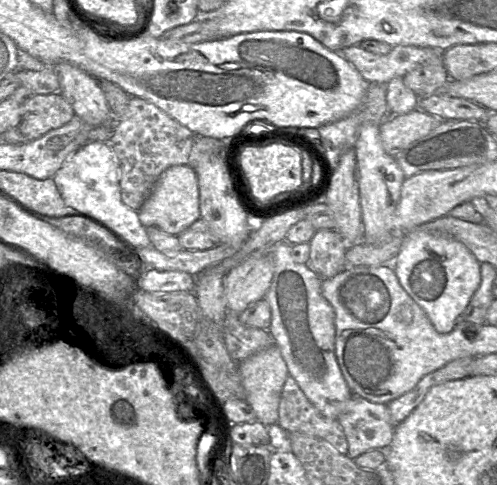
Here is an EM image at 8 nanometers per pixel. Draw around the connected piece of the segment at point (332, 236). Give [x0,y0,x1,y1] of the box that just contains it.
[307,230,349,279]

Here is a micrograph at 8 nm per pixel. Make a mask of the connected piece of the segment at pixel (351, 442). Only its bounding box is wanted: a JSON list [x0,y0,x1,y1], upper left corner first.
[338,396,396,459]

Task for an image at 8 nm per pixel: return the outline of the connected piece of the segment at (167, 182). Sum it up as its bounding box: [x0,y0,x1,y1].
[138,165,200,236]

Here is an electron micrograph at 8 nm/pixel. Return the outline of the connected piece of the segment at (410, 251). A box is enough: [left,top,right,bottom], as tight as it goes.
[392,227,481,333]

